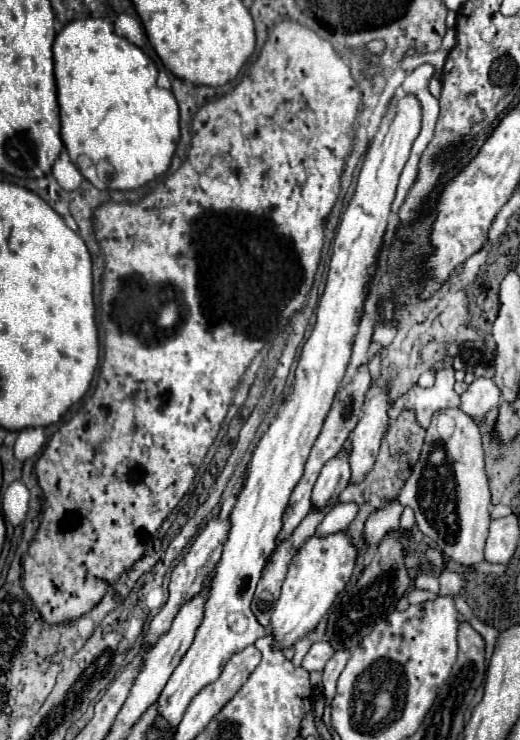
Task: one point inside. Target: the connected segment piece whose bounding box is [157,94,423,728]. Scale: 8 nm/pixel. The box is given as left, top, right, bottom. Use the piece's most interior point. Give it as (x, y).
(276, 466)

